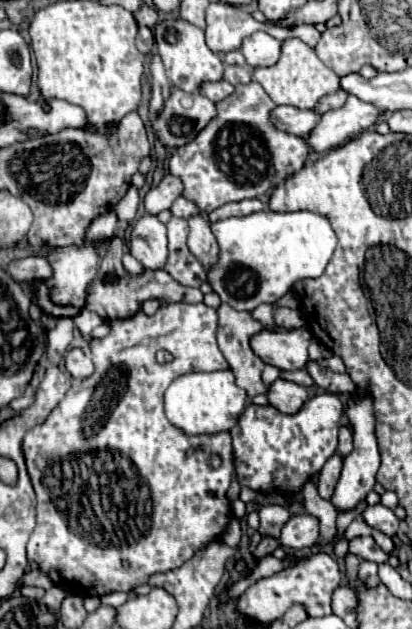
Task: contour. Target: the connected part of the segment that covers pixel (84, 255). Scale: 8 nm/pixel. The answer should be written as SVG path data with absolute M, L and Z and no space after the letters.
M109 237L101 239L87 239L81 245L69 245L69 247L49 247L45 245L45 257L53 267L53 275L49 279L37 279L33 283L33 301L41 307L43 313L53 317L75 317L85 307L89 285L93 279L97 279L99 269L99 249L109 243Z

